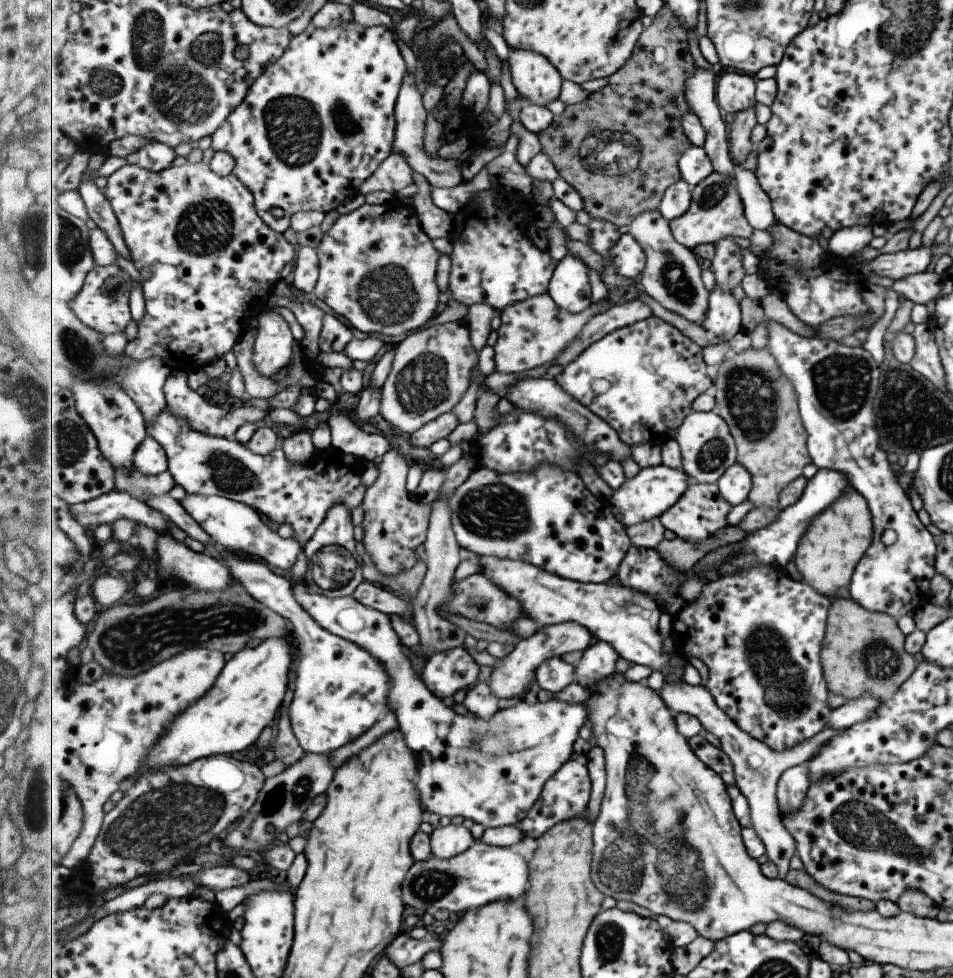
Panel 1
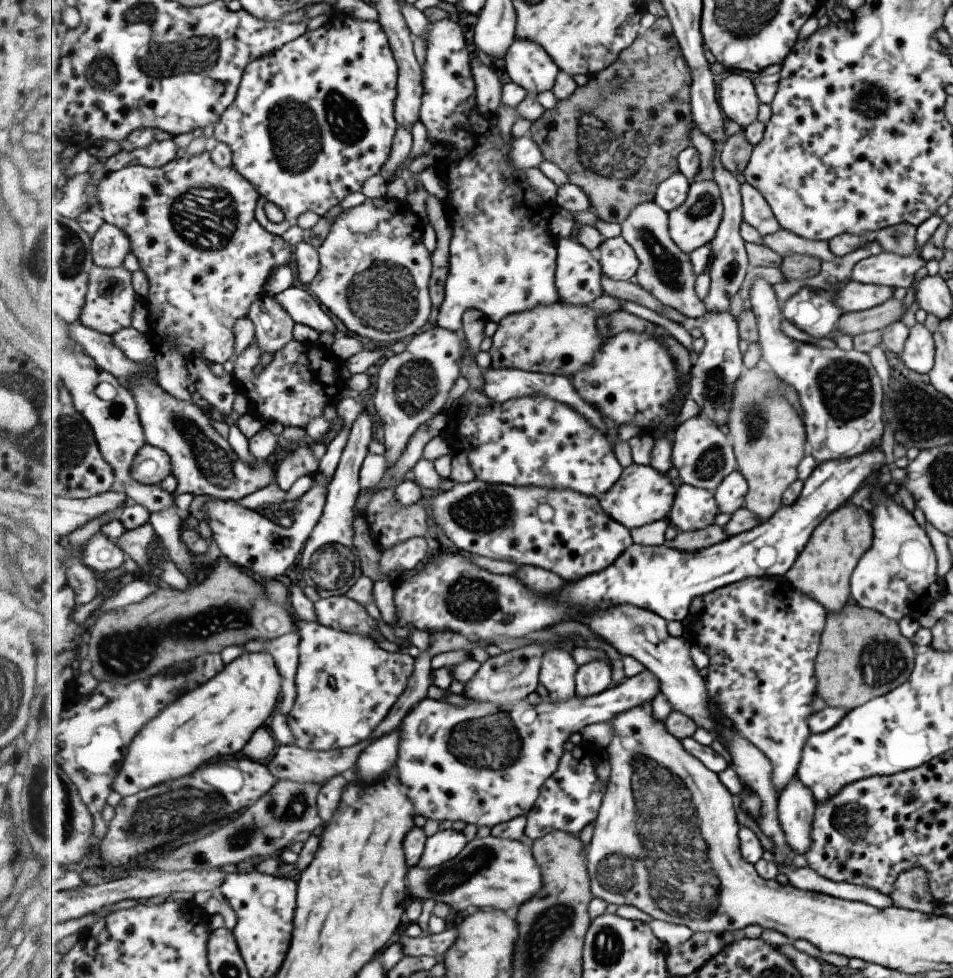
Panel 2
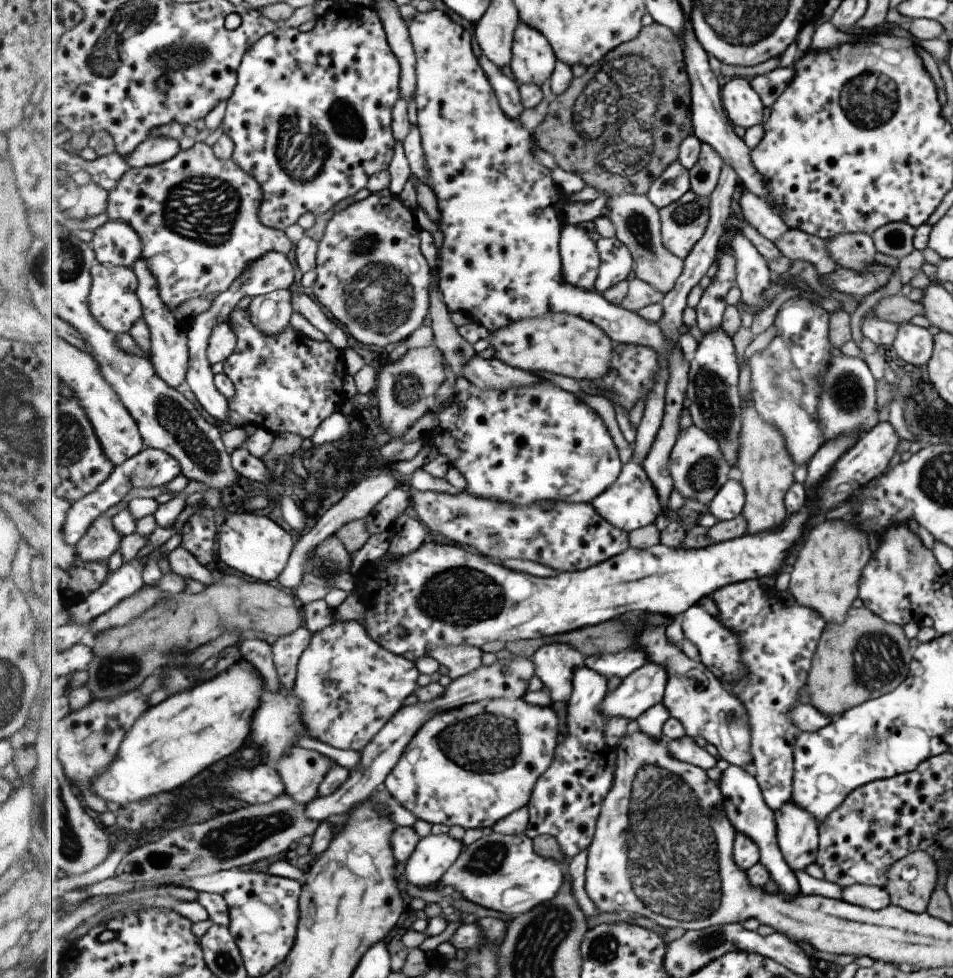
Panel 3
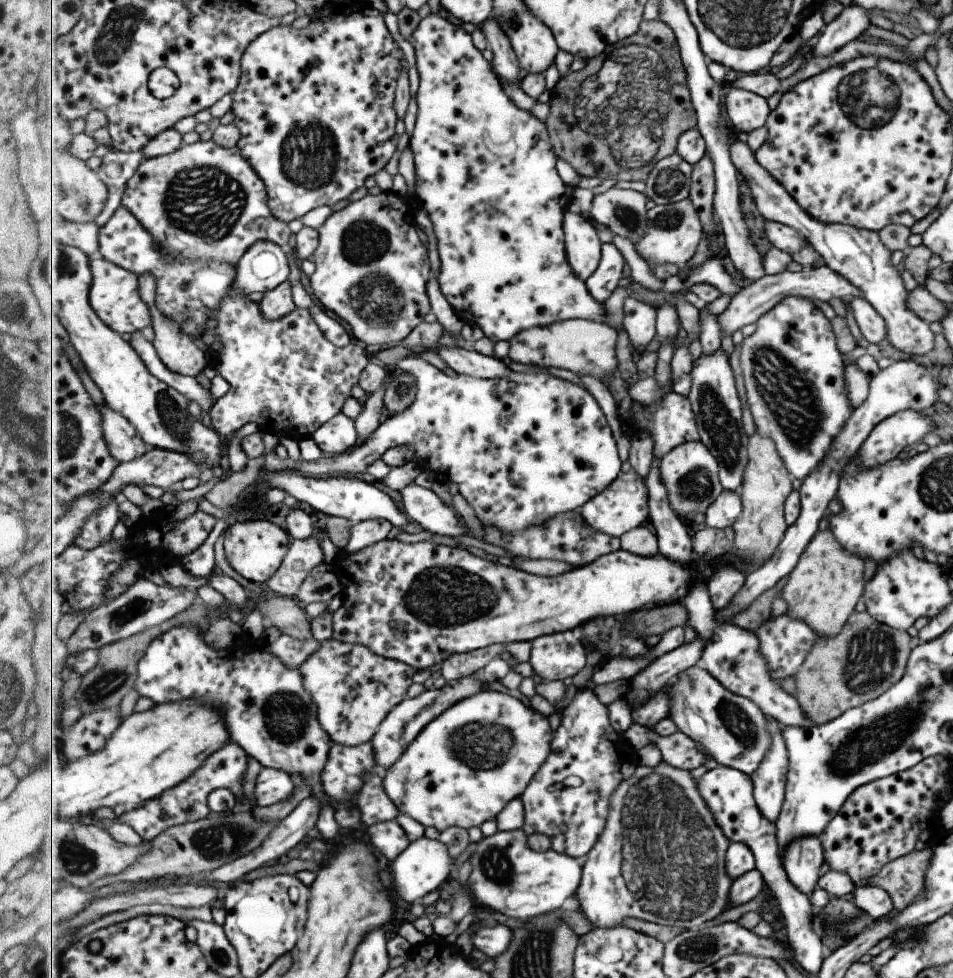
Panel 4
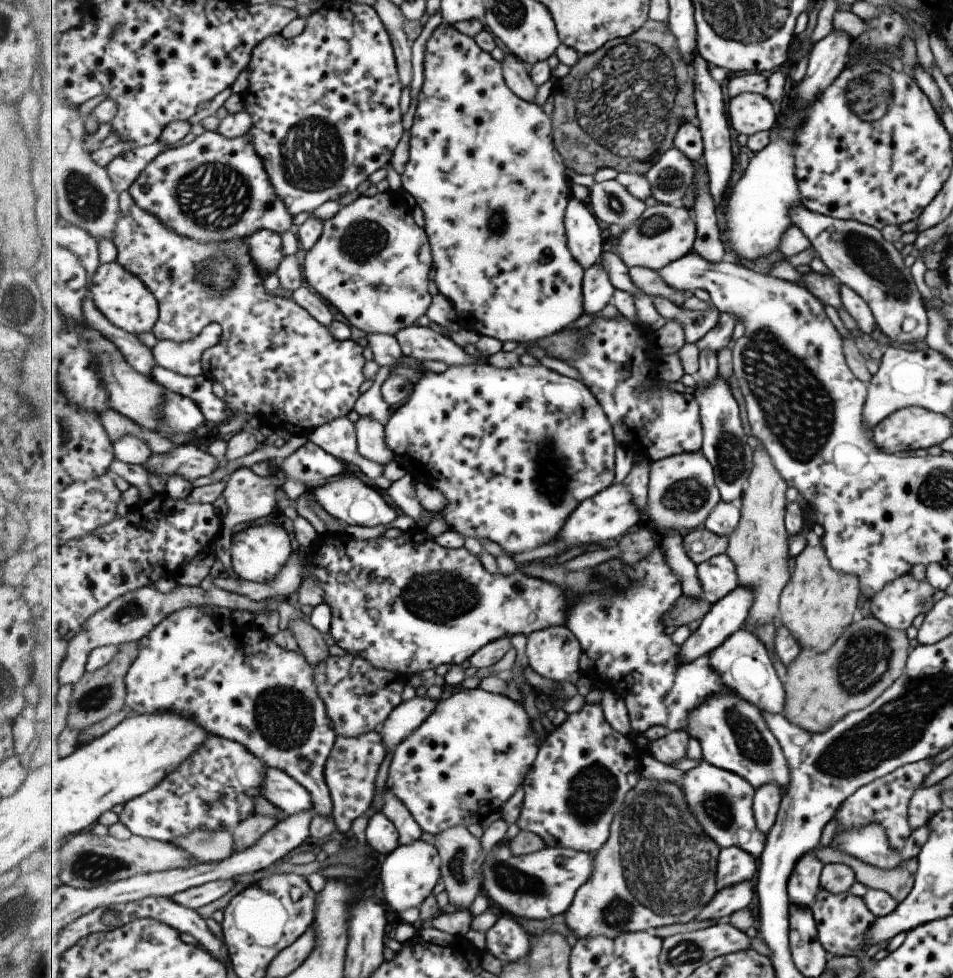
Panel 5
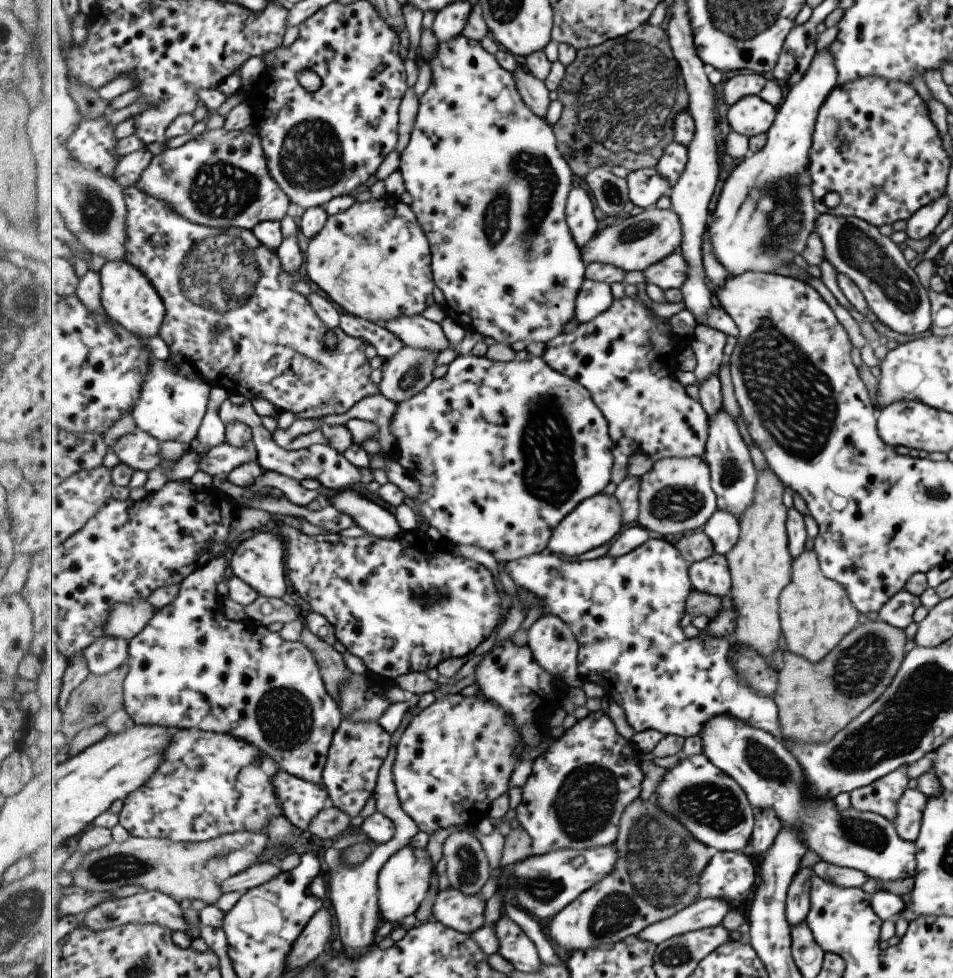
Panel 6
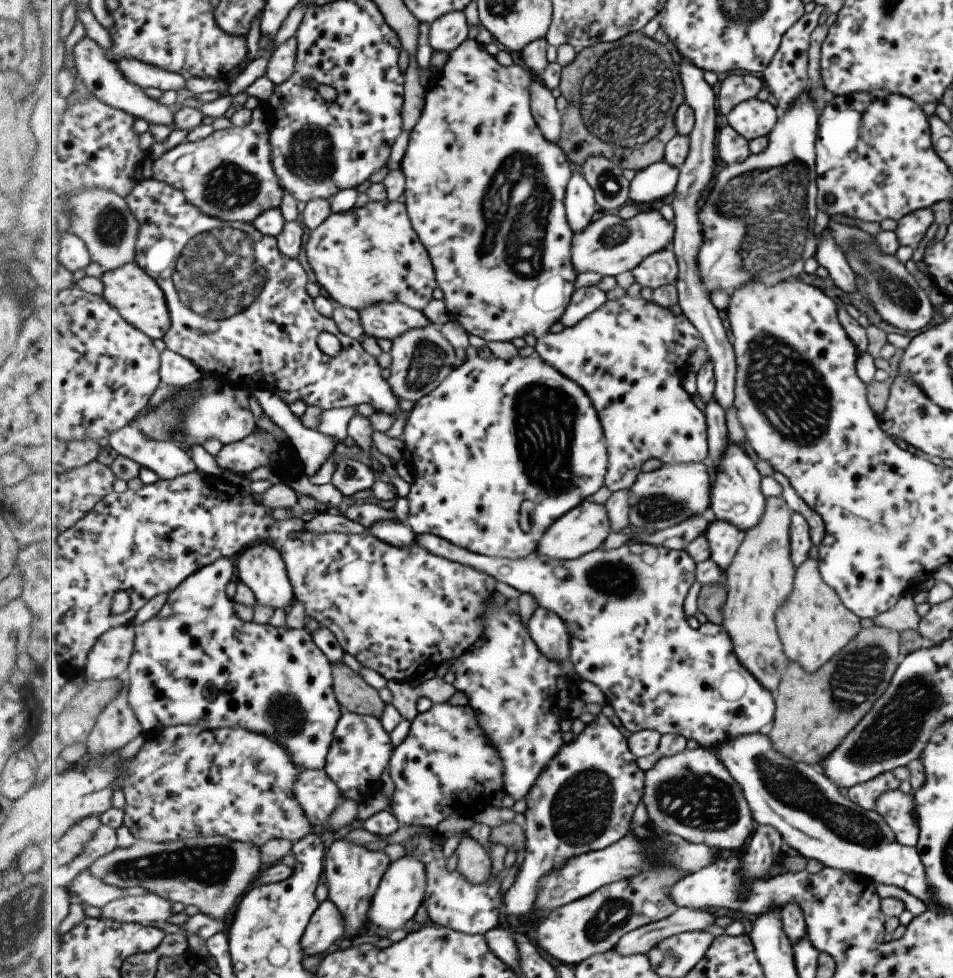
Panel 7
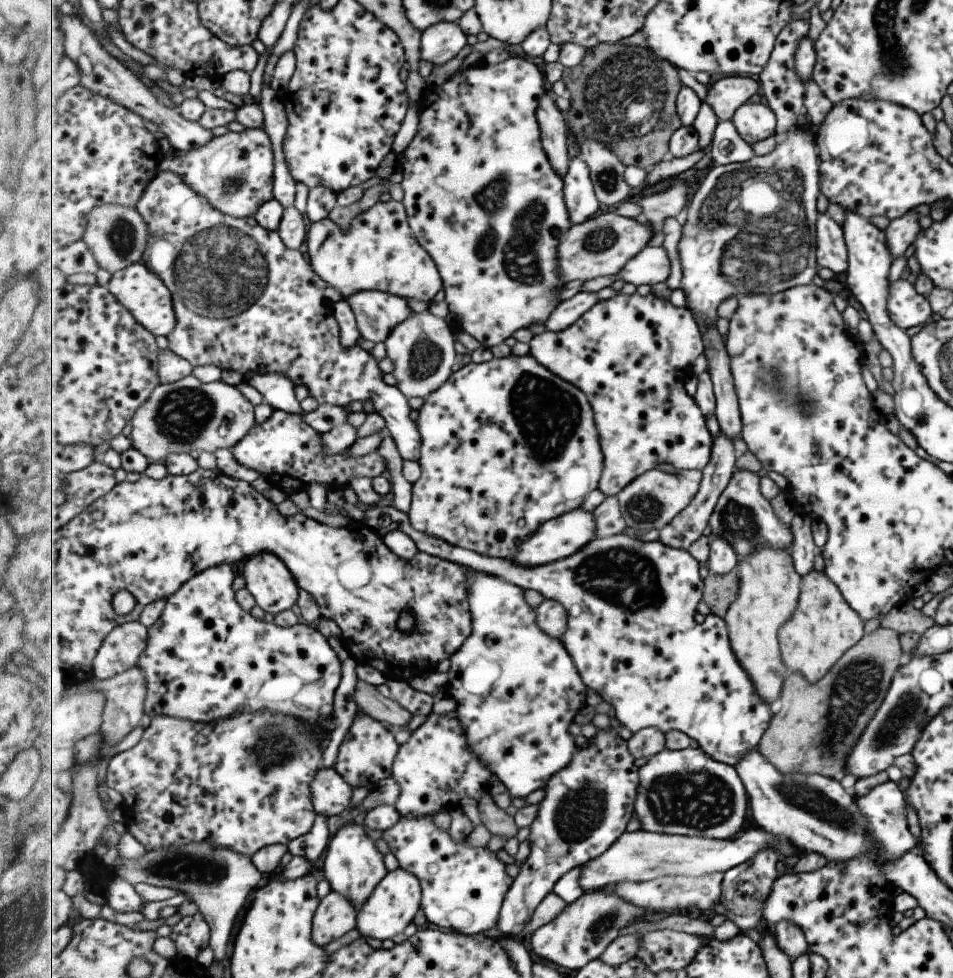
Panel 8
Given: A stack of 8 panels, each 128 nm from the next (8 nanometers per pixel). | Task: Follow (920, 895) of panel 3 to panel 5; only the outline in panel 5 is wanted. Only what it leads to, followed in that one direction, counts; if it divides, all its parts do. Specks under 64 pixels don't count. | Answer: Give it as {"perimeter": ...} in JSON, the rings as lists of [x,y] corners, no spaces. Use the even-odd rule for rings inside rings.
{"perimeter":[[[831,846],[814,849],[813,852],[822,865],[833,862],[847,865],[854,872],[855,880],[859,884],[863,884],[867,889],[884,890],[893,897],[896,904],[911,890],[917,866],[916,857],[905,859],[904,863],[899,863],[896,867],[881,870]]]}

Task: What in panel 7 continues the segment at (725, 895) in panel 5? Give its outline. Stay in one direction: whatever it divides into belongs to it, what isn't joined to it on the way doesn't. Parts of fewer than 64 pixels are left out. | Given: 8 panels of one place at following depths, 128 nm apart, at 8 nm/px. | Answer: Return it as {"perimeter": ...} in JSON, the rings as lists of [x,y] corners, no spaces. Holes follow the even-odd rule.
{"perimeter":[[[679,907],[666,919],[645,925],[626,934],[616,946],[622,955],[648,953],[660,942],[687,931],[705,931],[716,926],[715,914],[706,909]]]}

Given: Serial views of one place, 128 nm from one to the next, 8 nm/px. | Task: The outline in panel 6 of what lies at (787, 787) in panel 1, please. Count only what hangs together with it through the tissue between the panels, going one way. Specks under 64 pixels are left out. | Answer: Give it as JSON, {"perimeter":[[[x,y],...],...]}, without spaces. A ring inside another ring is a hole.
{"perimeter":[[[803,867],[788,890],[788,921],[794,927],[808,920],[810,878],[814,876],[811,867]]]}

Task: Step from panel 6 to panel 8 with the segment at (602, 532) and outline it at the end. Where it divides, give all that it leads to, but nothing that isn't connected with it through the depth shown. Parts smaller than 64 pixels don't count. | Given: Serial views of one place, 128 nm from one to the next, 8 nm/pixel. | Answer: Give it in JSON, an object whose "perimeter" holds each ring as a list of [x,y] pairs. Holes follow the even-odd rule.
{"perimeter":[[[579,507],[545,523],[525,544],[520,546],[519,552],[513,556],[512,560],[527,568],[555,563],[587,547],[593,539],[597,538],[597,531],[598,526],[594,511],[589,512],[585,508]]]}

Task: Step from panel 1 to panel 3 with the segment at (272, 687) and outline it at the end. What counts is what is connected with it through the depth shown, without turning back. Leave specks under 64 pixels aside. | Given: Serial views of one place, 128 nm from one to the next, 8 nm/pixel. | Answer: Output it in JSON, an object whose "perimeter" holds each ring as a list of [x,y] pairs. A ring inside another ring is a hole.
{"perimeter":[[[241,658],[221,674],[199,683],[188,691],[169,696],[139,717],[122,742],[116,759],[94,781],[93,790],[105,800],[123,806],[162,792],[175,791],[189,784],[211,764],[231,756],[233,752],[241,751],[249,742],[252,724],[260,709],[265,690],[263,674],[249,660]]]}

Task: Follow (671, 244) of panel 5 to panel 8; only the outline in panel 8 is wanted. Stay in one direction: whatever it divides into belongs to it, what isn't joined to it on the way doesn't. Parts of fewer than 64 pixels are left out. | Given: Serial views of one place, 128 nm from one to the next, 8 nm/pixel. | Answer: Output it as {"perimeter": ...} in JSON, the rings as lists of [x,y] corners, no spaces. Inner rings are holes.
{"perimeter":[[[615,208],[602,210],[597,217],[573,225],[569,232],[559,238],[559,268],[565,282],[577,279],[586,282],[597,277],[616,276],[630,260],[655,240],[652,225],[642,222],[637,217],[624,217],[615,212]]]}

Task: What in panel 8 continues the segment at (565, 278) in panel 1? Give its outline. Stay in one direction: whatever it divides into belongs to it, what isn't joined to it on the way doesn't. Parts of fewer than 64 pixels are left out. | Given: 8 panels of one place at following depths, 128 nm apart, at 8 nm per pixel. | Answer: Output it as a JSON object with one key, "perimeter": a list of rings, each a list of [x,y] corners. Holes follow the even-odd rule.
{"perimeter":[[[579,155],[572,159],[569,172],[564,176],[564,195],[573,225],[587,222],[603,210],[591,172]]]}

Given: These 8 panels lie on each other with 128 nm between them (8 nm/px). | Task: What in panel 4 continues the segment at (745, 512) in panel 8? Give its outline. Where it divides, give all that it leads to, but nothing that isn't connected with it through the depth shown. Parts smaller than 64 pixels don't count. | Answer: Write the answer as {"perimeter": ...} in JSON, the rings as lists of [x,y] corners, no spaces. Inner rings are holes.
{"perimeter":[[[720,348],[711,354],[701,353],[690,372],[692,386],[687,395],[696,413],[696,421],[700,430],[700,440],[710,448],[713,456],[720,461],[720,479],[724,488],[730,491],[741,490],[748,467],[748,442],[750,436],[745,432],[743,424],[743,406],[735,386],[735,374],[731,370],[731,362]]]}

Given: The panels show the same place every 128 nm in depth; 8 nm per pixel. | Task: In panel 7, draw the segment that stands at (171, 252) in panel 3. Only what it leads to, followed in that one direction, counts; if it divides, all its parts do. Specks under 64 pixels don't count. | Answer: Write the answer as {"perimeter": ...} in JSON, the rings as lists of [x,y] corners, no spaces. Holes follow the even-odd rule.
{"perimeter":[[[253,102],[253,118],[242,127],[216,130],[207,138],[181,142],[154,160],[153,179],[184,192],[210,217],[252,223],[271,209],[279,209],[285,193],[272,163],[269,109]]]}

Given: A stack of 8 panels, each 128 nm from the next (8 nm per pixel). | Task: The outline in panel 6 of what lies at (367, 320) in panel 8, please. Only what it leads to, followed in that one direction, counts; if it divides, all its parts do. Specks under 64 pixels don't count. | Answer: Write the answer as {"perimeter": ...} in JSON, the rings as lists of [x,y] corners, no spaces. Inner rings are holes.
{"perimeter":[[[422,315],[408,317],[402,316],[389,321],[387,327],[393,334],[396,334],[402,345],[423,349],[434,353],[443,352],[447,348],[451,349],[449,339],[441,326],[427,320]]]}

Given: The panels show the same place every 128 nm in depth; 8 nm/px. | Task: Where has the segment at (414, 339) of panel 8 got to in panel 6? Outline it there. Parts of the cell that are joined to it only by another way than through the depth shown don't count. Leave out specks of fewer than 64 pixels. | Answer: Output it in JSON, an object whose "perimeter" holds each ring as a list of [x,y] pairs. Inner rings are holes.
{"perimeter":[[[401,345],[396,355],[384,364],[380,392],[396,403],[413,398],[434,379],[437,354]]]}

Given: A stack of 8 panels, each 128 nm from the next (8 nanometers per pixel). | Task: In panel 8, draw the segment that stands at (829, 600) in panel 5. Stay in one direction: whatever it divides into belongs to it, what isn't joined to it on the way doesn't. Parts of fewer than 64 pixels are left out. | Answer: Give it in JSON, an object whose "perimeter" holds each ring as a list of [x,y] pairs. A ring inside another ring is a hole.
{"perimeter":[[[812,568],[809,574],[802,577],[802,587],[800,588],[799,607],[796,608],[792,619],[784,624],[780,630],[780,649],[782,659],[788,666],[790,673],[801,673],[810,683],[819,680],[831,668],[831,665],[845,652],[853,646],[865,634],[865,620],[860,619],[860,615],[847,604],[840,589],[829,580],[824,573],[815,571]]]}

